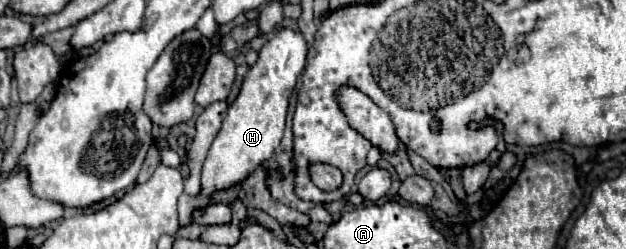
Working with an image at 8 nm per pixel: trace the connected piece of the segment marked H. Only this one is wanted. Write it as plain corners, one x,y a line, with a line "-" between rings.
280,28
274,38
262,46
256,64
250,66
248,74
244,76
242,90
222,122
222,130
210,146
202,168
200,194
196,198
182,194
178,200
178,214
182,226
190,224
190,216
196,208
204,208
208,204
212,192
242,182
248,174
254,172
256,166
260,166
260,162
268,160
274,154
284,134
284,120
290,96
294,92
298,76
306,66
306,54
308,44
304,34
300,30
290,28

